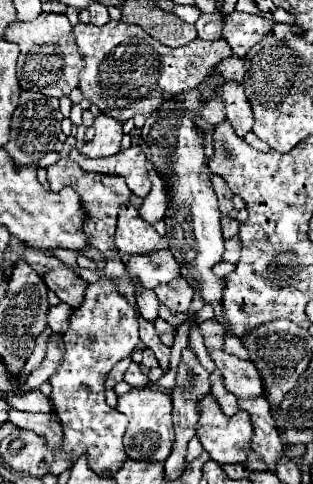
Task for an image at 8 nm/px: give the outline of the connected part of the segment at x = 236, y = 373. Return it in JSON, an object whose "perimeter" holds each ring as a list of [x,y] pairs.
{"perimeter":[[[220,349],[208,351],[208,355],[214,361],[216,369],[222,371],[224,385],[230,393],[234,393],[236,397],[246,397],[246,399],[264,395],[260,373],[250,361],[242,361]]]}

